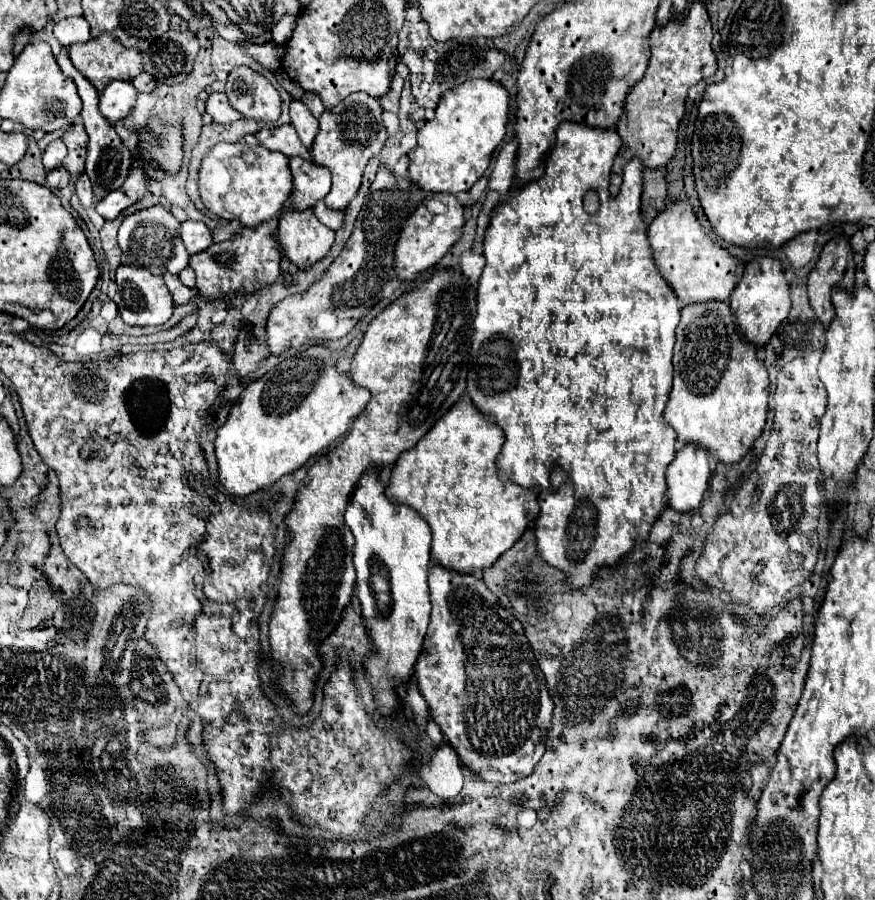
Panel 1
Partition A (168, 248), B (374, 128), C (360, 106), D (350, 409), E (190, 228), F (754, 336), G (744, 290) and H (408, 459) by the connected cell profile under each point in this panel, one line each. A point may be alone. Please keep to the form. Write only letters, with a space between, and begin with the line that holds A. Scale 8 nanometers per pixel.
A
B C
D
E
F G
H

